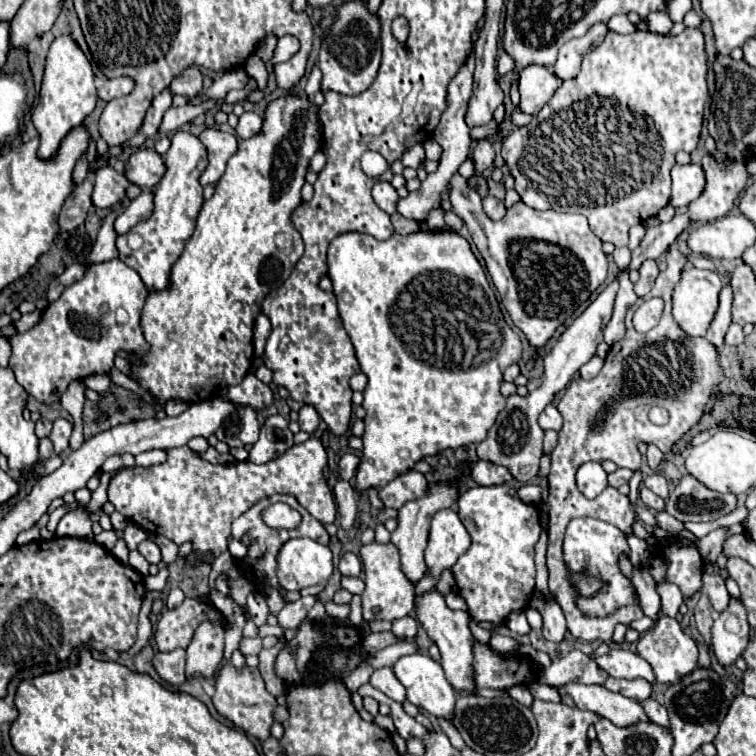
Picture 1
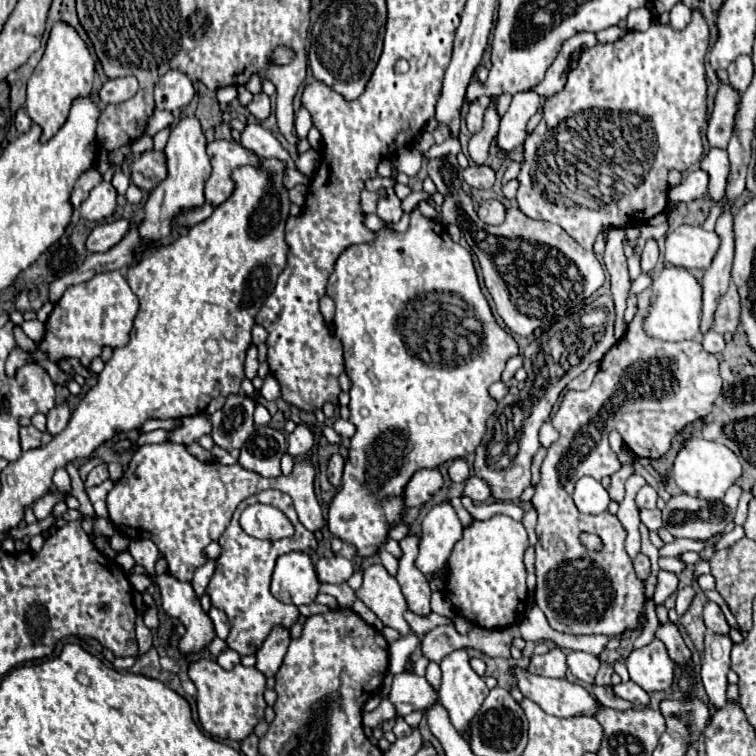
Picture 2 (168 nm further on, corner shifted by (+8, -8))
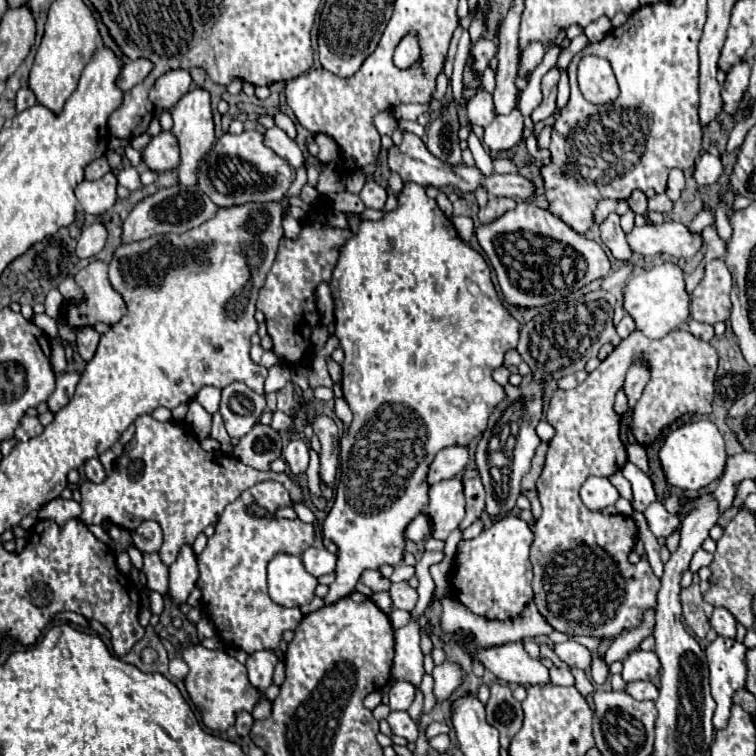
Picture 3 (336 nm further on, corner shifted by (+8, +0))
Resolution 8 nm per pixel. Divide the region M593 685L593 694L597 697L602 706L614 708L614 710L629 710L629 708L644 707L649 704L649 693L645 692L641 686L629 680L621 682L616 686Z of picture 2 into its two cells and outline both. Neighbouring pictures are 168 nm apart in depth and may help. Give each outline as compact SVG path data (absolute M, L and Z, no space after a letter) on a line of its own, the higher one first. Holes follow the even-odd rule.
M631 680L612 686L612 691L614 691L616 696L633 703L636 707L644 707L649 704L649 693Z
M597 684L593 685L593 694L597 697L596 701L599 701L602 706L607 706L609 708L614 708L614 710L629 710L629 708L635 708L636 706L627 701L622 700L619 696L614 694L611 685L599 686Z

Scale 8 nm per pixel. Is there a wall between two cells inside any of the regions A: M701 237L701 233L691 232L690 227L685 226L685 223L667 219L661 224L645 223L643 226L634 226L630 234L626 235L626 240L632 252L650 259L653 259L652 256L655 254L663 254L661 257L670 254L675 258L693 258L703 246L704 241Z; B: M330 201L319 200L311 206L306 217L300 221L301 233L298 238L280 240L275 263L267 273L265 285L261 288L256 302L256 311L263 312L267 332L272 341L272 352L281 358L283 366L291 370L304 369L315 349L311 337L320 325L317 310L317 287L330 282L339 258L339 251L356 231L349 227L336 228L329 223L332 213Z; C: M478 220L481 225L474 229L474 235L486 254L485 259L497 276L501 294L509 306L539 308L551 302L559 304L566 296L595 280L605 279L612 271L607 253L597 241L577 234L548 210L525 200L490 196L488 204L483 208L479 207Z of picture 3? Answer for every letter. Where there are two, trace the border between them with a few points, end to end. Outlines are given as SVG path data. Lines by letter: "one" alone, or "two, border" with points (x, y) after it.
A: one
B: one
C: two, border (518, 200), (514, 207), (505, 211), (499, 217), (481, 223)

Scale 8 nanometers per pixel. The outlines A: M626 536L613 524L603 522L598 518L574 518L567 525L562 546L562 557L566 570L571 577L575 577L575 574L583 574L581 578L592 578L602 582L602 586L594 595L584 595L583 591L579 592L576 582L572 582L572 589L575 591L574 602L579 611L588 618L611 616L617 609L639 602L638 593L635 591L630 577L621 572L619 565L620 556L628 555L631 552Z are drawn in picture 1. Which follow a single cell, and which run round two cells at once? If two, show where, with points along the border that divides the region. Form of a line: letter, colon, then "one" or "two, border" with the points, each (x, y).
A: one

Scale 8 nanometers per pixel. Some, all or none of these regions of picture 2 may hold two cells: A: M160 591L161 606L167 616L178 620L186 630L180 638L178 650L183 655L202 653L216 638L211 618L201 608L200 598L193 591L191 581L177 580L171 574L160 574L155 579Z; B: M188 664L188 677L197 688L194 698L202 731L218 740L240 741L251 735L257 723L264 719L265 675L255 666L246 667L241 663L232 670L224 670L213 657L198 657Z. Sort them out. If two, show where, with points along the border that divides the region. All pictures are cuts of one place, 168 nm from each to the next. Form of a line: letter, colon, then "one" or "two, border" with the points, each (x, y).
A: one
B: one

